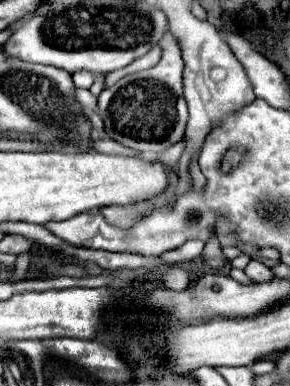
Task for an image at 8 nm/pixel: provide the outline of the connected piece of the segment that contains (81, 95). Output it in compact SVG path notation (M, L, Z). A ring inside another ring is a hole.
M75 88L75 92L73 92L73 96L75 96L75 100L81 104L81 106L87 106L87 108L93 108L93 110L97 110L97 98L89 92L89 90L85 90L85 88Z

